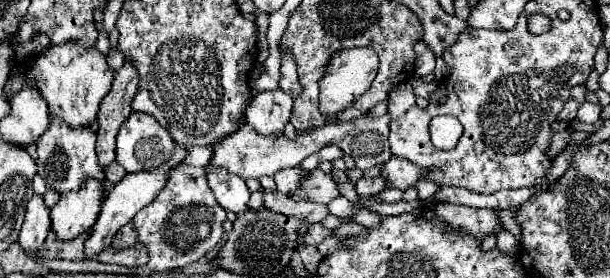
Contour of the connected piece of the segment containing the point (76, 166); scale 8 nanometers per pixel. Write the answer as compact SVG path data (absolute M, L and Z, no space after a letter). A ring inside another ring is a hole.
M51 121L49 129L45 131L45 137L37 143L37 173L45 179L47 187L57 191L59 195L67 191L77 191L81 189L89 179L97 179L101 185L105 185L105 173L103 167L97 165L97 155L95 155L95 133L85 127L85 129L69 129L63 121Z

